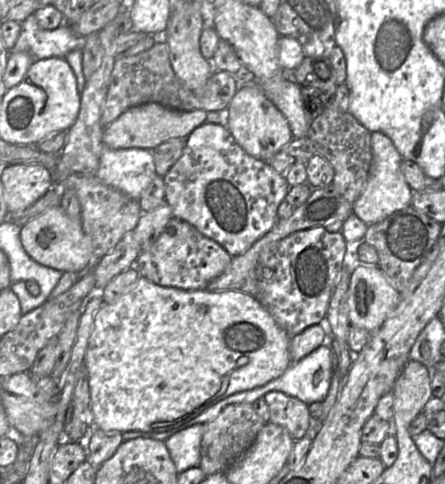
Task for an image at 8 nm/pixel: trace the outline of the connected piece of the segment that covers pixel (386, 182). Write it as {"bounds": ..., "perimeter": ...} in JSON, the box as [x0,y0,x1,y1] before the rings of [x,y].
{"bounds":[353,132,414,224],"perimeter":[[[371,132],[372,162],[366,185],[353,204],[353,214],[365,224],[381,222],[396,211],[412,205],[414,191],[407,184],[402,171],[403,158],[393,142],[382,132]]]}

